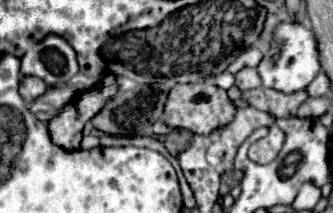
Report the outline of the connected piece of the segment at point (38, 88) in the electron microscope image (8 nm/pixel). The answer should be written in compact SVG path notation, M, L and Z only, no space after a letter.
M20 76L18 90L26 102L32 102L34 98L46 92L46 84L42 80L36 80L36 76Z

